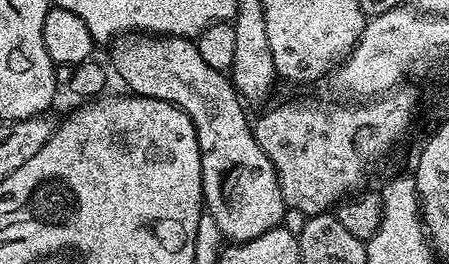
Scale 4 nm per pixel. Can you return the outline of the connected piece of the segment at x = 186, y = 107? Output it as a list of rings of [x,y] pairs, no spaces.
[[[134,32],[114,38],[111,49],[112,73],[121,77],[122,84],[129,89],[126,91],[132,92],[138,98],[161,98],[170,102],[172,106],[183,110],[193,122],[201,149],[201,196],[208,213],[213,214],[219,224],[219,232],[223,238],[230,243],[240,244],[253,240],[255,236],[263,236],[263,232],[268,230],[278,229],[284,223],[281,221],[285,214],[287,215],[281,185],[271,160],[255,140],[250,119],[245,119],[246,107],[241,95],[234,88],[230,75],[206,64],[203,56],[199,56],[199,48],[192,38],[170,38]]]

